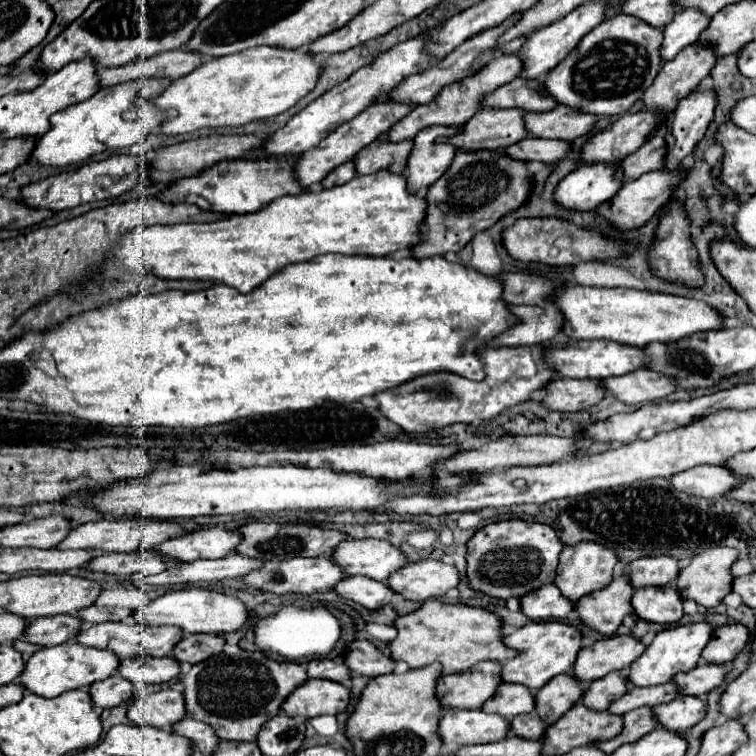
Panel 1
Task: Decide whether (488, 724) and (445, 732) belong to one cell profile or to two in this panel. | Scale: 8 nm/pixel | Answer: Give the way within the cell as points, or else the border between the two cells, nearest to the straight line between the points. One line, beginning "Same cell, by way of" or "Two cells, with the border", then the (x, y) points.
Same cell, by way of (467, 730)

